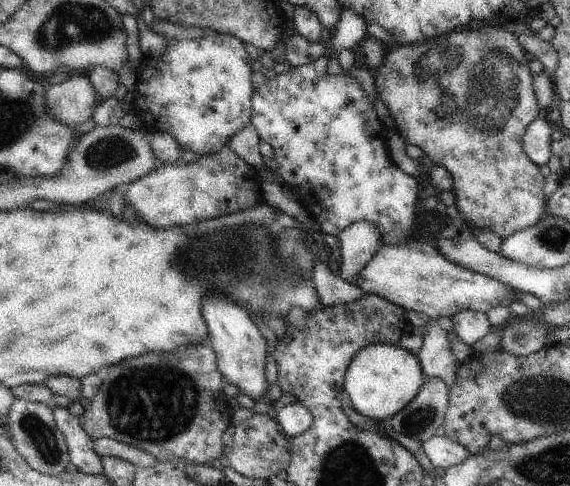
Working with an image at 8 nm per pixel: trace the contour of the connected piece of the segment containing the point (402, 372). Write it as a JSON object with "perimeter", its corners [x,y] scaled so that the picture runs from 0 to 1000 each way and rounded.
{"perimeter":[[[654,708],[632,720],[609,755],[604,774],[604,809],[630,852],[675,868],[707,844],[746,790],[733,730],[700,710]]]}

